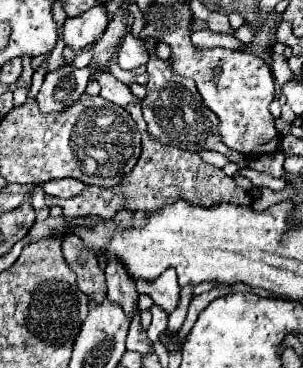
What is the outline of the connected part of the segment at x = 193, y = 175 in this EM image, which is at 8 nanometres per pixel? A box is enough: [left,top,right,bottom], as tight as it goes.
[46,104,253,218]

